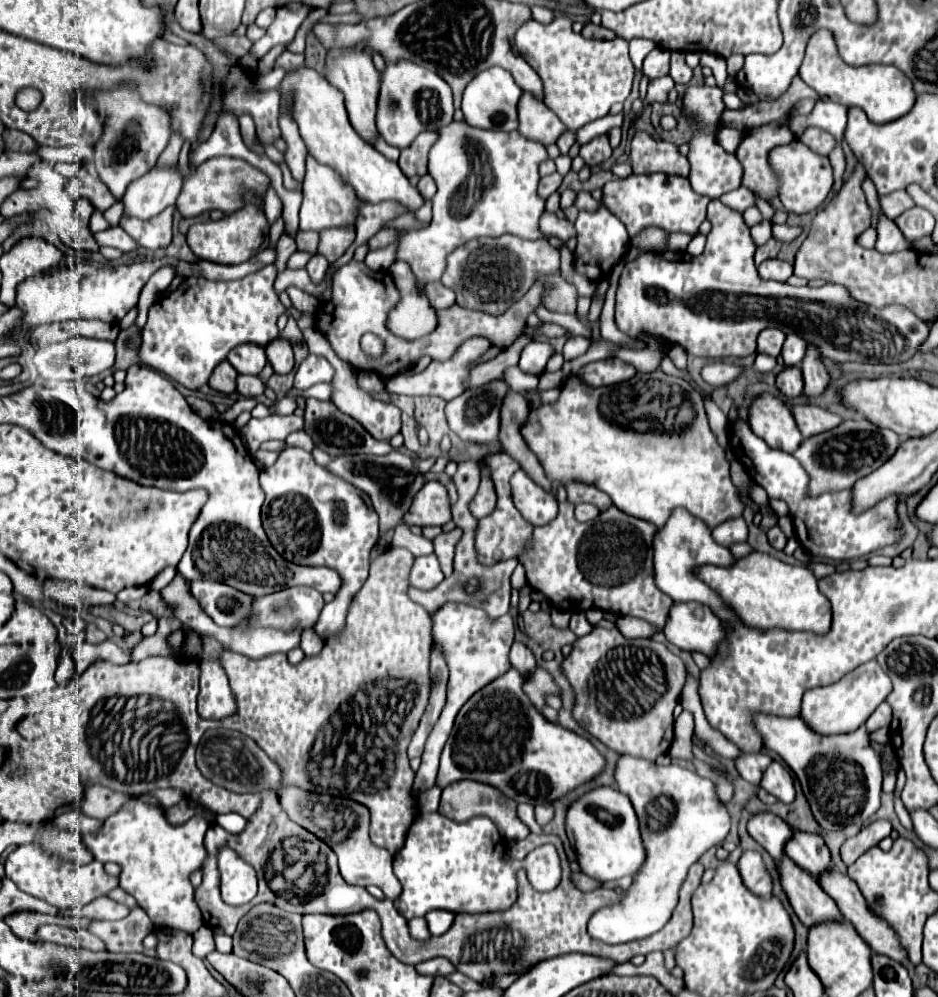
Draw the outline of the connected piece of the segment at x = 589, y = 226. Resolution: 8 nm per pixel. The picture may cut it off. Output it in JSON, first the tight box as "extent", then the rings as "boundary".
{"extent":[573,205,629,281],"boundary":[[[601,205],[599,211],[595,211],[595,213],[581,211],[577,221],[575,221],[575,227],[577,227],[577,233],[579,233],[579,237],[577,237],[577,251],[573,255],[575,269],[581,275],[585,275],[587,279],[591,279],[591,281],[605,279],[611,273],[613,263],[619,257],[623,257],[625,251],[629,249],[629,235],[627,235],[625,225],[609,209],[605,209]]]}

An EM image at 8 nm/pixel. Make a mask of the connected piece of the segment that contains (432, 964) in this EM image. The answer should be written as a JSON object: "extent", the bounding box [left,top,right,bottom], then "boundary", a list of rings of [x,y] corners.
{"extent":[415,959,455,977],"boundary":[[[429,959],[429,961],[423,961],[419,965],[415,965],[417,973],[421,975],[431,975],[431,977],[437,977],[437,975],[451,975],[455,971],[455,967],[447,961],[447,959]]]}

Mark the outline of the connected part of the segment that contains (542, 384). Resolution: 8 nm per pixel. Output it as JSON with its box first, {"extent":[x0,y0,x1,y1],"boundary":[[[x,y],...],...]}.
{"extent":[537,371,565,389],"boundary":[[[545,371],[541,377],[539,377],[539,387],[537,389],[551,389],[551,387],[557,387],[561,385],[565,379],[565,373],[563,371],[555,371],[555,373],[549,373]]]}

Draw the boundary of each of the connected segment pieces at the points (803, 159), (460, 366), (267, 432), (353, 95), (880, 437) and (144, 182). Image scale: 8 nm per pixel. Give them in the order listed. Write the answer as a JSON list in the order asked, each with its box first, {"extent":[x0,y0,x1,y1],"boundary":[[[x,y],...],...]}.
[{"extent":[771,141,833,215],"boundary":[[[793,141],[793,143],[787,143],[787,145],[773,149],[771,163],[781,177],[779,199],[789,213],[801,215],[801,213],[815,211],[827,199],[831,185],[833,185],[833,169],[829,165],[827,157],[809,151],[809,147],[805,147],[801,141]]]},{"extent":[385,337,491,401],"boundary":[[[471,337],[467,339],[459,351],[447,361],[447,363],[439,363],[439,361],[431,361],[429,367],[421,373],[415,373],[415,375],[395,375],[393,379],[389,379],[385,383],[385,389],[389,393],[399,393],[399,395],[435,395],[435,397],[441,397],[445,401],[451,401],[455,399],[457,395],[461,395],[461,381],[467,377],[467,365],[475,359],[479,359],[487,349],[491,347],[491,343],[485,339],[485,337]]]},{"extent":[239,415,303,455],"boundary":[[[269,415],[267,419],[251,419],[239,433],[247,451],[253,455],[263,441],[269,441],[269,439],[283,441],[289,433],[301,431],[301,429],[303,429],[303,417],[299,415],[287,415],[287,417]]]},{"extent":[325,47,381,145],"boundary":[[[335,47],[327,53],[325,77],[333,87],[337,87],[343,93],[353,129],[361,133],[361,139],[365,139],[369,145],[375,145],[379,135],[375,127],[375,115],[377,115],[377,91],[381,87],[381,81],[379,81],[379,71],[371,61],[371,55],[367,55],[357,47]]]},{"extent":[793,419,899,497],"boundary":[[[847,419],[833,431],[803,439],[793,457],[805,467],[809,475],[809,497],[817,497],[827,491],[851,489],[857,479],[881,467],[897,451],[897,447],[899,441],[893,431],[879,429],[865,419]]]},{"extent":[123,165,181,219],"boundary":[[[155,165],[147,175],[129,185],[123,197],[125,215],[151,219],[173,205],[179,191],[181,175],[177,175],[177,165]]]}]

